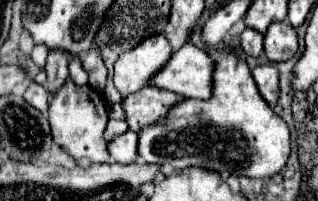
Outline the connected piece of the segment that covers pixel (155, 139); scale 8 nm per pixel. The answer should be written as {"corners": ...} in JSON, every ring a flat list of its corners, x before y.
{"corners":[[234,53,220,55,214,69,214,93,208,101,198,99,186,99,172,107,166,119,160,119,158,123,144,127,138,141,138,155,146,163,156,165,170,165,176,171,182,171,186,167,204,167,214,173,234,173,244,175,252,179,268,179,284,169,284,163,290,155,290,129,284,123,282,117,278,117,268,103,264,103,262,95,256,91,256,83,252,79,252,73,248,65,238,59]]}

